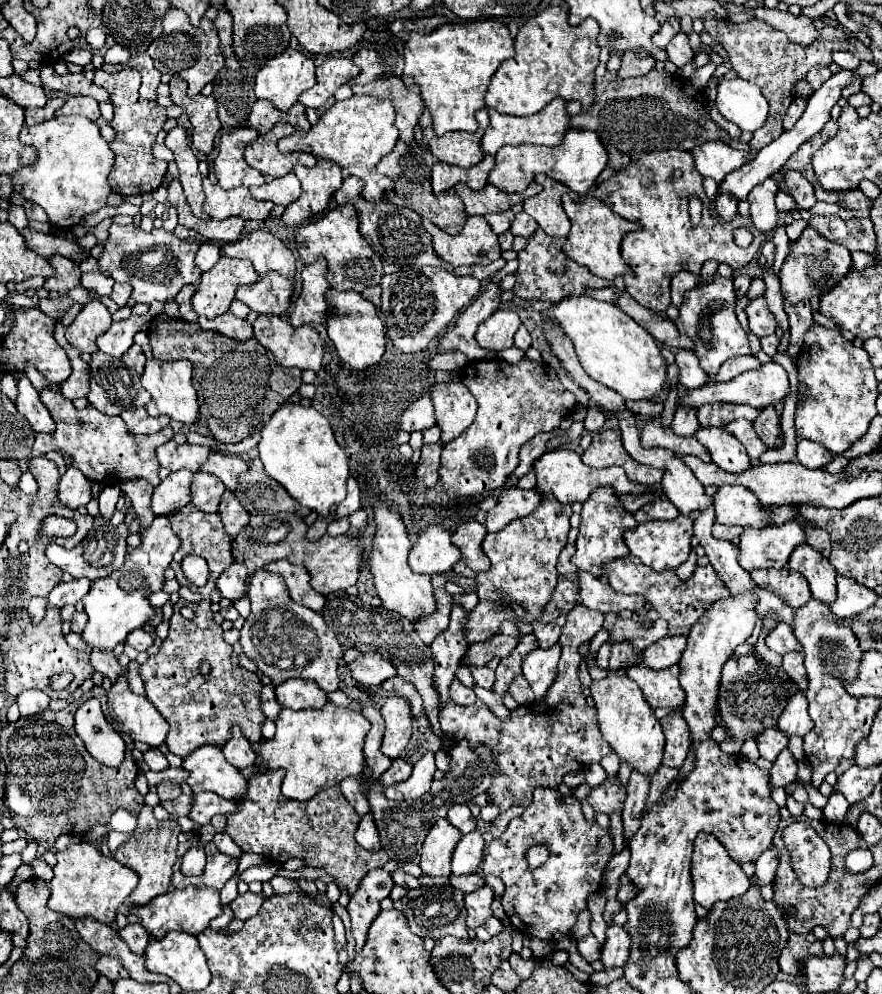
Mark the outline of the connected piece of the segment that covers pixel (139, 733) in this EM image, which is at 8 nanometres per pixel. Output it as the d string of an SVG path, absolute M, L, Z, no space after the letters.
M122 667L118 679L108 689L110 717L132 741L160 747L168 737L168 723L144 695L136 695L128 687L128 669Z

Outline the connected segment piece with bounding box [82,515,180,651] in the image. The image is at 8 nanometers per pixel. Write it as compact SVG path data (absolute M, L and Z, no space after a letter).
M160 515L142 533L142 547L130 549L126 555L126 563L118 571L92 583L88 595L82 599L84 611L88 615L86 629L82 631L82 639L86 645L100 651L112 651L116 645L126 641L130 631L142 627L154 615L148 593L162 589L164 569L170 565L178 545L180 539L172 533L168 517Z

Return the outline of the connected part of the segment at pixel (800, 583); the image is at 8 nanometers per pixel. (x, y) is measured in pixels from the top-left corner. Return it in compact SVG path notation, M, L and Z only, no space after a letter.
M788 567L780 571L778 569L752 571L750 575L760 587L772 587L772 591L778 593L784 599L784 603L794 609L802 607L812 597L806 579L798 571L792 571Z

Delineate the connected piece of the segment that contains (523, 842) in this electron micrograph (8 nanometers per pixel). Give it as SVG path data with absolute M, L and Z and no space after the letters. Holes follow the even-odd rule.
M538 787L526 811L510 821L502 837L492 839L490 851L486 849L484 853L482 871L498 875L504 881L506 891L502 895L502 907L514 929L518 929L528 937L538 937L544 941L562 941L570 935L570 929L574 927L578 913L586 909L586 897L600 891L602 871L610 857L612 857L612 837L608 829L584 821L584 817L580 815L580 805L572 805L572 797L566 797L550 787ZM534 845L546 845L550 851L548 861L536 869L532 869L526 861L526 851Z

